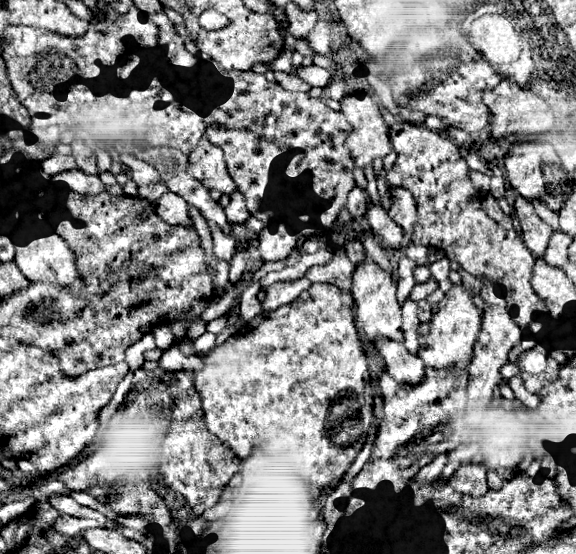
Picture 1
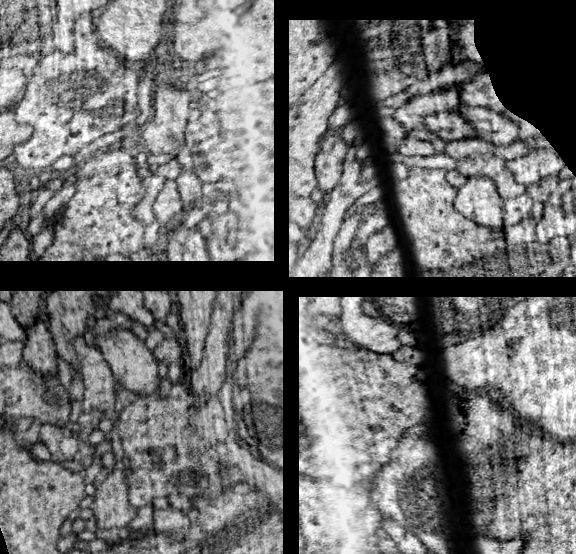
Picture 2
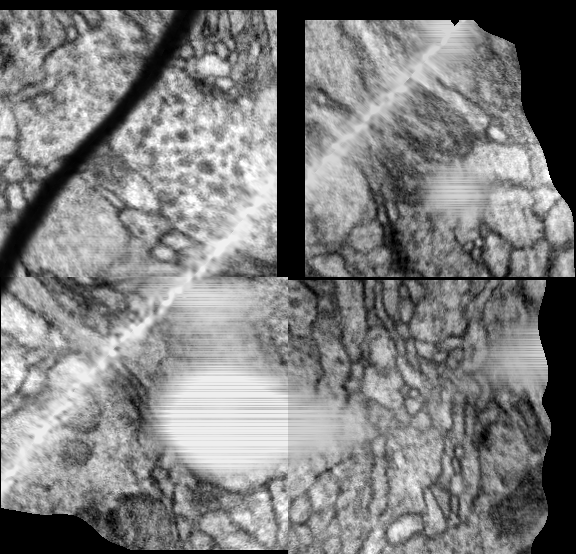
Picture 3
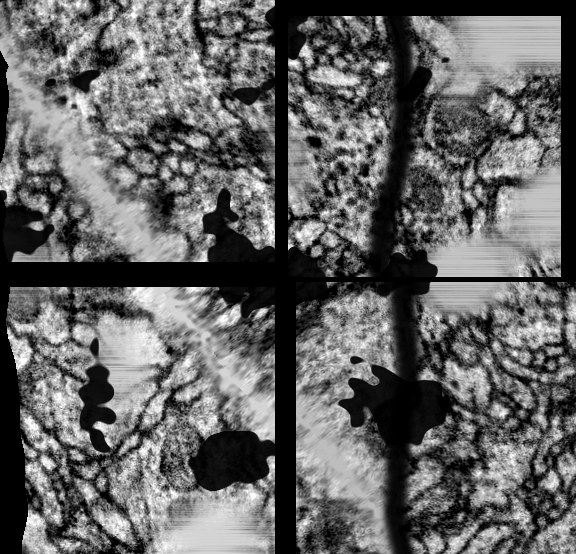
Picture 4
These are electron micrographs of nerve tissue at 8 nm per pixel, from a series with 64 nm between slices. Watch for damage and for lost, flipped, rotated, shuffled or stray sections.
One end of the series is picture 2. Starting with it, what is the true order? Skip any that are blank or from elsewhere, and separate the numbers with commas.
2, 1, 4, 3

